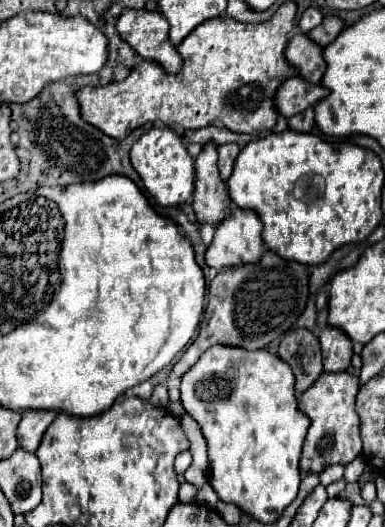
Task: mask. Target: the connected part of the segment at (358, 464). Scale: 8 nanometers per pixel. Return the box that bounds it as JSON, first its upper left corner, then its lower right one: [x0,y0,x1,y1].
[343,456,367,483]

